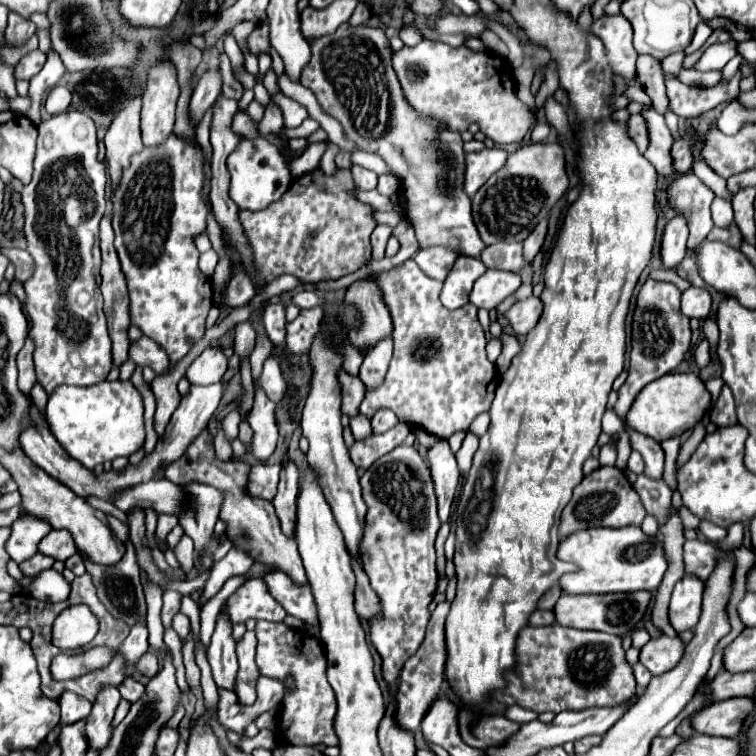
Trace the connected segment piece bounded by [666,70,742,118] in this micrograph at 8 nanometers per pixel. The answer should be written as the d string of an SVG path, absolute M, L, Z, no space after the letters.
M738 70L728 82L720 82L708 90L688 88L680 80L670 78L666 80L670 110L680 118L698 118L724 102L736 100L736 94L740 94L740 78L742 72Z

